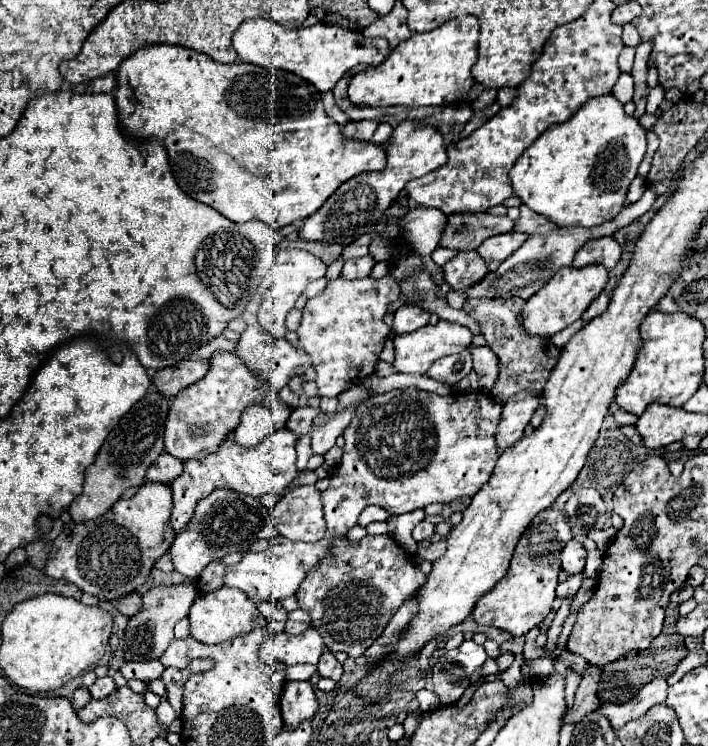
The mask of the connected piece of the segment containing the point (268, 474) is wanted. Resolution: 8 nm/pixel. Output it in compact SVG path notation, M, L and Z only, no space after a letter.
M287 428L269 434L259 446L255 446L251 450L237 446L229 436L221 444L219 452L209 454L201 460L189 460L183 468L183 474L179 478L175 478L175 482L171 484L171 492L173 492L171 526L173 526L173 530L177 534L187 530L187 524L193 518L197 502L207 498L207 494L211 494L217 488L235 490L239 494L249 494L255 498L261 498L261 496L273 494L273 492L283 492L285 488L289 488L291 480L299 474L299 470L295 466L295 462L297 462L295 442L297 442L295 434Z

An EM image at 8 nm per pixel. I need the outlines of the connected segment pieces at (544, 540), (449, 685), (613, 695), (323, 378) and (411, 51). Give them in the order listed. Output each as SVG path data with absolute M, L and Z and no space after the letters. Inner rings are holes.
M547 508L539 512L527 530L523 532L511 566L507 574L497 582L497 586L479 600L479 604L473 610L473 618L477 624L483 626L495 626L501 630L511 632L513 636L523 636L531 628L539 626L543 618L551 612L551 604L555 600L555 588L557 588L557 576L561 572L561 562L559 554L563 546L573 538L573 532L567 528L567 516L561 510ZM557 526L563 526L561 530Z
M465 640L459 648L449 650L437 666L431 668L435 694L439 696L441 704L449 706L457 702L465 688L471 684L471 676L477 668L481 668L487 660L487 652L483 646L475 644L473 640Z
M675 648L673 652L639 652L633 656L623 656L623 660L615 660L613 664L607 664L603 668L601 674L601 682L599 682L599 698L603 702L629 702L641 686L645 686L647 682L651 682L657 676L669 678L675 668L679 666L679 662L687 656L687 648Z
M385 276L381 280L331 280L327 288L309 298L303 308L303 320L297 328L301 348L311 356L317 368L317 386L321 396L339 396L353 384L373 374L383 344L389 336L389 326L383 322L389 302L401 296L399 284Z
M465 16L465 18L459 18L459 20L449 20L449 22L445 22L443 26L435 28L435 30L431 30L431 32L413 34L409 40L401 42L381 66L369 68L369 70L359 72L359 74L355 74L355 76L351 78L351 82L349 82L349 100L351 100L351 104L355 104L355 106L375 106L375 108L377 108L377 106L449 106L449 104L453 104L453 102L465 98L473 84L479 83L475 82L473 76L471 76L471 68L473 68L475 58L477 58L477 44L479 44L479 20L477 20L475 16Z

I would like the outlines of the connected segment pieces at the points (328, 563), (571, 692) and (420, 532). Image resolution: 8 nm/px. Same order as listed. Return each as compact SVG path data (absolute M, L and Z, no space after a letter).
M389 534L365 536L359 542L335 538L327 558L307 574L297 592L299 608L311 616L311 624L323 636L329 652L347 652L351 658L363 656L367 646L383 634L399 606L425 582L415 558L407 554Z
M569 672L566 676L565 700L568 707L571 707L574 702L575 693L582 678L582 675L575 672Z
M423 520L423 522L419 522L419 524L415 526L415 530L413 530L413 538L415 538L417 542L427 540L427 538L431 538L431 536L433 536L433 530L435 530L435 526L433 526L433 524L429 524L427 520Z

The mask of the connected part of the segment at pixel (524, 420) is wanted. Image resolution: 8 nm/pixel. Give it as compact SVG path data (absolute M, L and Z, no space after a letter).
M541 392L539 394L515 394L515 398L509 398L503 404L503 414L501 414L501 422L497 428L497 446L501 450L513 446L521 436L525 426L529 424L533 412L539 408L539 400L541 400Z

